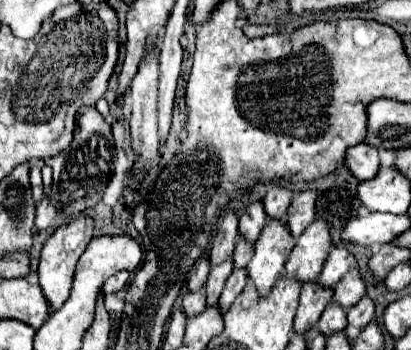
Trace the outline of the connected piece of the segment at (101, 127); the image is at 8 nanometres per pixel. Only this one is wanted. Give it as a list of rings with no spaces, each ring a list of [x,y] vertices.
[[[80,107],[76,115],[74,141],[66,151],[44,161],[54,171],[50,203],[66,217],[82,215],[86,209],[94,207],[102,199],[102,193],[110,181],[114,169],[114,151],[112,127],[94,107]]]

